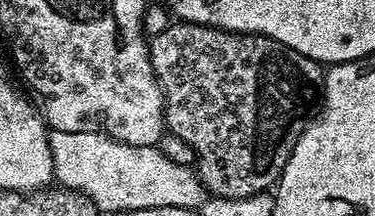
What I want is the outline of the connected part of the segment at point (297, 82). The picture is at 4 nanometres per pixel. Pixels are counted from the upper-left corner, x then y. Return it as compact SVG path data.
M174 21L171 24L171 27L156 32L154 36L151 34L148 39L150 64L158 79L158 88L162 90L162 117L165 130L169 134L188 141L188 145L192 145L196 156L198 179L211 196L220 199L243 199L249 195L269 192L277 184L278 178L282 176L282 170L284 165L288 165L288 157L292 153L296 141L302 135L306 124L310 122L312 112L319 106L320 92L324 86L323 64L304 57L304 53L296 53L296 49L288 49L288 45L284 45L272 37L249 35L239 31L221 31L215 27L181 21Z

